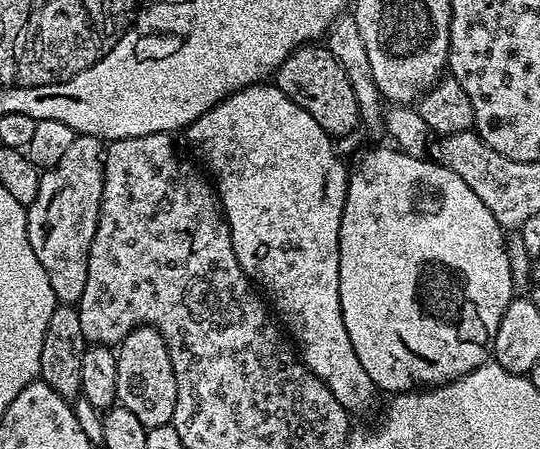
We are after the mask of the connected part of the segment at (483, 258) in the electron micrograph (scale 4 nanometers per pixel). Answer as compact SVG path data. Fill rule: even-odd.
M388 146L377 147L369 152L366 150L360 156L361 164L354 171L352 168L347 179L343 221L339 229L339 301L343 325L347 325L347 337L351 337L351 345L355 345L355 353L363 364L363 369L367 369L367 377L371 377L371 381L382 392L404 393L441 387L490 362L493 338L507 305L515 297L515 292L511 265L508 264L508 255L505 252L503 229L497 224L495 217L491 217L491 209L487 209L487 205L483 205L483 201L475 197L475 189L466 185L459 173L443 163L434 163L429 157L408 156L396 146Z

